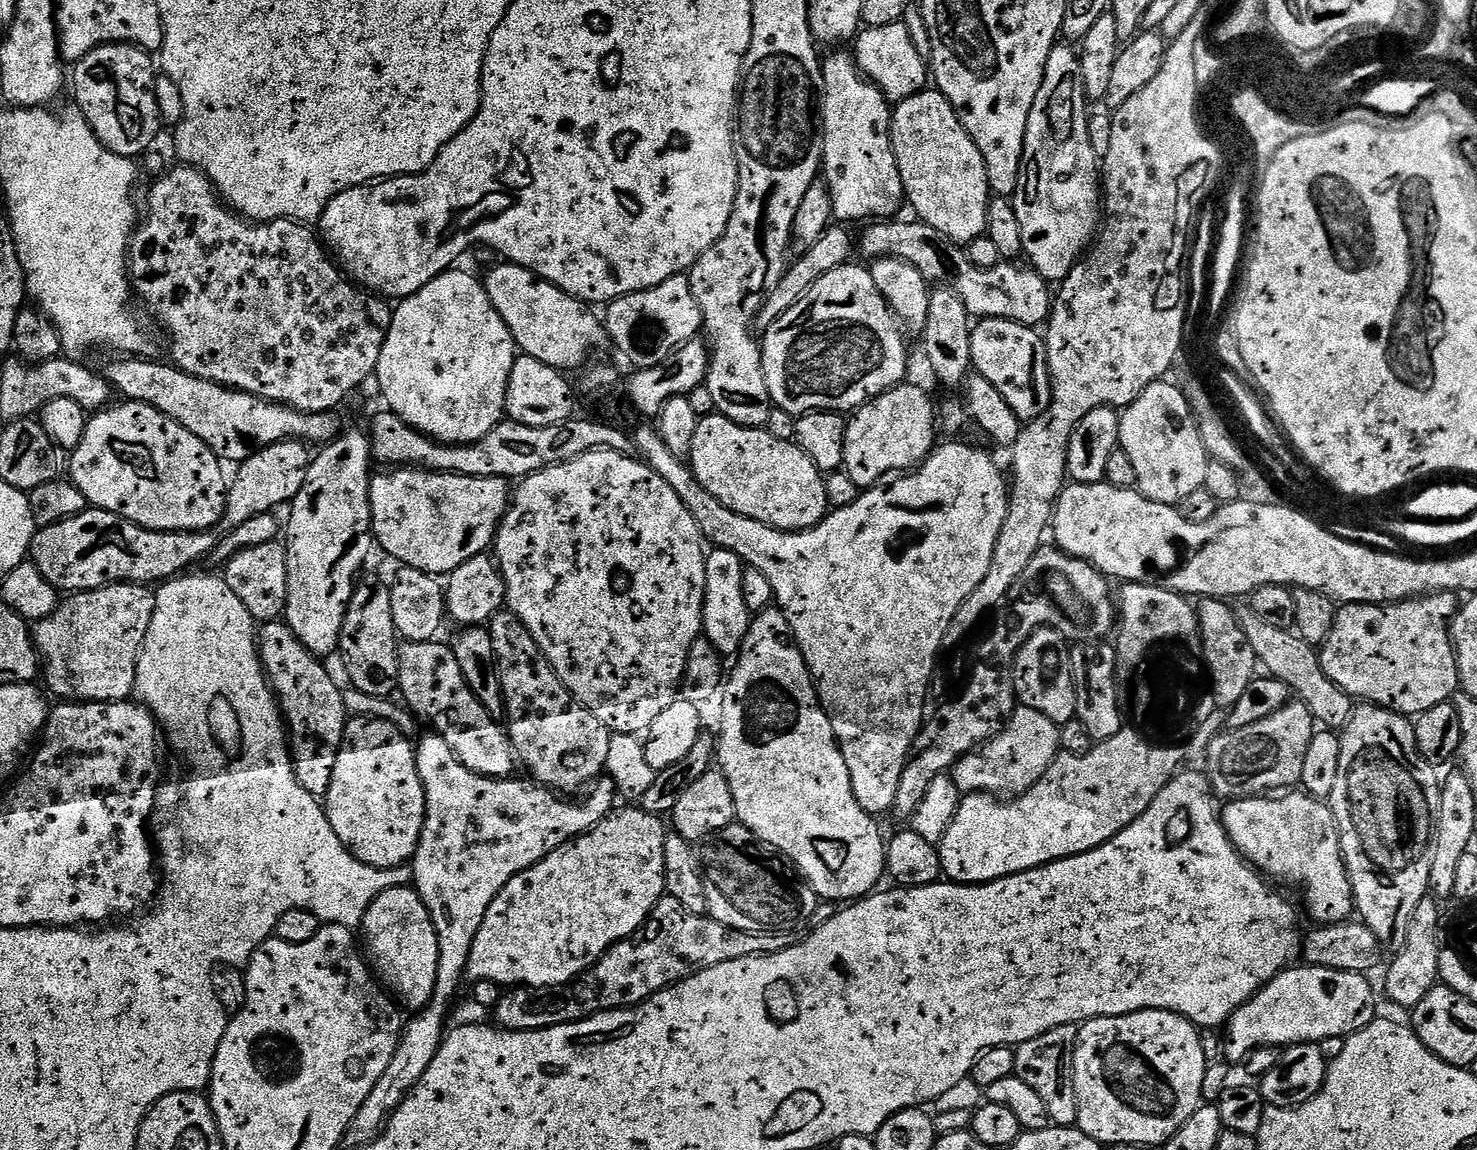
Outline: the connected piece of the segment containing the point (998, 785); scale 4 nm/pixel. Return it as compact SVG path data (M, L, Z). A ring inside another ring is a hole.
M1023 706L1015 708L1001 729L990 739L960 756L952 764L948 775L962 794L1018 794L1027 791L1044 776L1049 765L1056 759L1060 750L1059 727L1036 710Z

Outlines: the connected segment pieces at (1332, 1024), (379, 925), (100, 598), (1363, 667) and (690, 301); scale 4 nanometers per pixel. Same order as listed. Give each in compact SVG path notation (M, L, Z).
M1289 966L1279 972L1268 984L1251 997L1239 1009L1227 1018L1226 1030L1228 1041L1224 1044L1224 1052L1232 1060L1240 1060L1247 1052L1262 1048L1266 1044L1310 1044L1325 1038L1343 1036L1353 1032L1361 1032L1368 1024L1377 1019L1376 996L1372 993L1369 977L1363 972L1347 972L1346 970L1330 970L1311 966Z
M402 885L380 892L367 908L360 930L364 932L364 948L371 969L381 985L397 1001L402 1000L414 1010L427 1005L437 978L440 951L433 920L416 890Z
M109 582L89 592L71 593L61 599L44 620L35 621L34 643L42 665L42 680L44 676L48 683L47 691L70 702L128 700L133 695L136 680L134 649L143 641L144 632L148 629L153 599L153 589L144 584Z
M1454 592L1413 596L1411 600L1398 600L1394 604L1337 607L1332 629L1318 652L1320 666L1340 689L1357 701L1415 718L1430 710L1430 706L1449 703L1460 688L1460 672L1456 669L1456 653L1450 635L1450 621L1456 615L1457 607L1458 596Z
M687 275L672 276L666 282L654 286L650 290L641 292L631 292L625 296L619 296L618 299L611 301L607 305L608 313L602 316L604 327L607 329L607 339L629 360L636 364L637 369L649 368L658 362L662 362L675 350L679 344L685 344L688 340L695 340L701 335L704 319L700 310L700 303L694 298L692 287L688 281Z

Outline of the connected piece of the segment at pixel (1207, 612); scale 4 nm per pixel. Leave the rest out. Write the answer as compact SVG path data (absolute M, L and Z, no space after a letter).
M1204 598L1196 608L1197 622L1200 624L1200 645L1208 651L1208 660L1212 670L1207 679L1212 682L1212 696L1217 709L1231 709L1234 702L1250 686L1257 675L1258 665L1254 650L1250 650L1250 642L1246 642L1246 634L1242 634L1242 626L1236 621L1233 605L1220 598Z

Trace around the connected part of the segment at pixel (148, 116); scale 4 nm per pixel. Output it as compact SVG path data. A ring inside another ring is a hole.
M99 44L96 48L87 52L84 57L75 61L73 72L70 72L70 88L76 91L75 107L79 108L81 114L86 118L86 122L94 130L94 134L102 142L102 146L106 146L114 154L122 154L133 158L139 157L139 152L144 152L156 140L156 135L162 129L162 121L160 119L160 111L158 110L158 102L154 98L154 90L152 89L152 81L154 79L154 71L152 72L153 57L145 52L143 48L134 44Z

